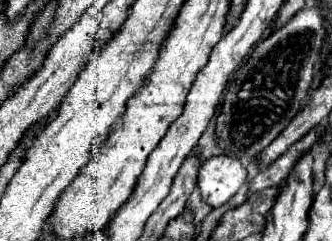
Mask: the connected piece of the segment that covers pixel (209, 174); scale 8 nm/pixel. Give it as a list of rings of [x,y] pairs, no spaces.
[[[221,155],[203,161],[197,173],[197,187],[207,205],[221,207],[237,193],[245,179],[247,171],[241,161]]]

